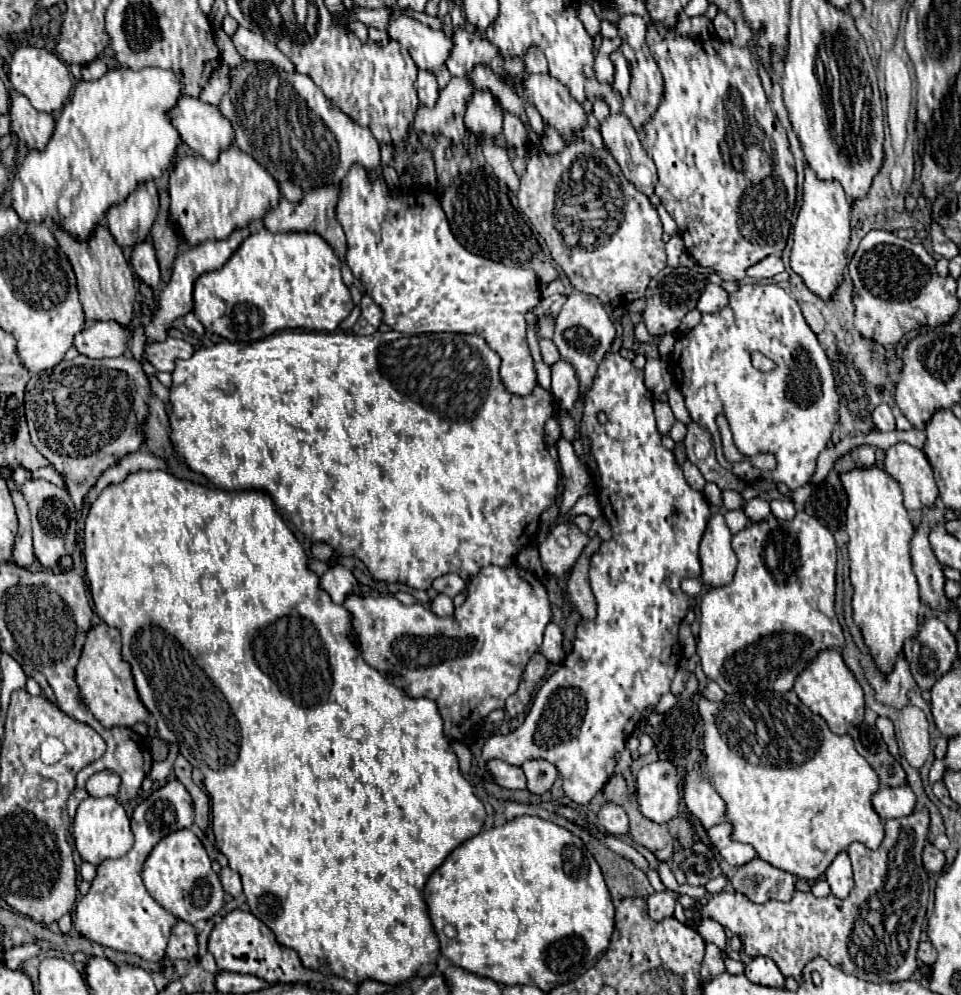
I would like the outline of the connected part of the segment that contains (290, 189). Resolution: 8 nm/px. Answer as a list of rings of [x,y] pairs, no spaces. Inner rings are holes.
[[[281,182],[279,186],[281,186],[283,196],[285,196],[289,202],[299,202],[299,200],[303,198],[303,190],[301,190],[297,184],[293,184],[293,182]]]

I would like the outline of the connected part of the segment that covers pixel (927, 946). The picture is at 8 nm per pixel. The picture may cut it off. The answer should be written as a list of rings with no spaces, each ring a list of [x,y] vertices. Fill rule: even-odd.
[[[927,940],[927,942],[921,942],[919,944],[919,952],[917,952],[917,956],[925,962],[925,964],[933,964],[935,960],[937,960],[937,950],[933,948],[933,944]]]

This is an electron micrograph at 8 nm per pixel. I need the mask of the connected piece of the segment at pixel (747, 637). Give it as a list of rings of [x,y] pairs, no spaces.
[[[797,512],[797,516],[791,522],[771,518],[771,528],[769,528],[769,520],[749,524],[745,530],[741,530],[739,534],[733,536],[733,550],[735,550],[737,560],[739,560],[733,582],[729,582],[725,586],[709,588],[707,594],[701,600],[701,628],[699,628],[699,638],[697,638],[697,656],[701,658],[701,668],[703,668],[705,676],[709,680],[717,682],[721,686],[721,690],[727,692],[727,694],[741,692],[741,690],[779,690],[779,692],[787,692],[787,690],[793,688],[793,682],[795,682],[797,674],[815,658],[815,654],[819,650],[825,650],[825,648],[837,648],[839,650],[841,644],[843,644],[843,632],[841,632],[841,626],[835,618],[835,564],[837,564],[835,538],[819,520],[815,520],[807,512]]]

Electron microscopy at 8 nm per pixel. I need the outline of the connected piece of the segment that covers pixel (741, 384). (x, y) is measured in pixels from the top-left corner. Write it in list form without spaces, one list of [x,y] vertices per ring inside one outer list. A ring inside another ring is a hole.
[[[739,286],[729,294],[729,304],[723,310],[703,314],[701,324],[675,342],[669,366],[685,396],[691,418],[711,432],[717,460],[723,468],[749,484],[763,478],[783,482],[795,490],[809,482],[817,456],[831,444],[831,434],[837,426],[839,396],[825,350],[807,326],[797,300],[781,286]],[[753,352],[771,358],[775,370],[757,370],[751,362]],[[717,412],[727,416],[733,442],[741,454],[755,456],[759,452],[773,452],[777,456],[775,472],[763,474],[747,460],[733,464],[723,456],[719,428],[715,424]]]

